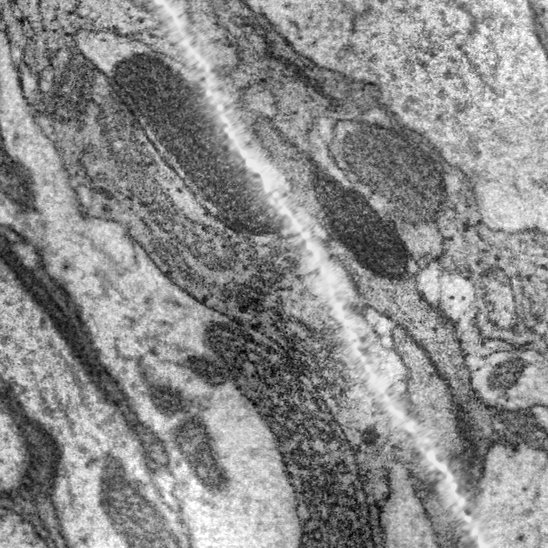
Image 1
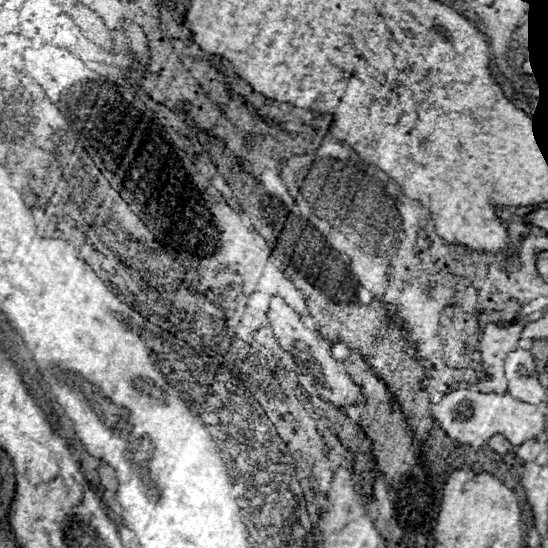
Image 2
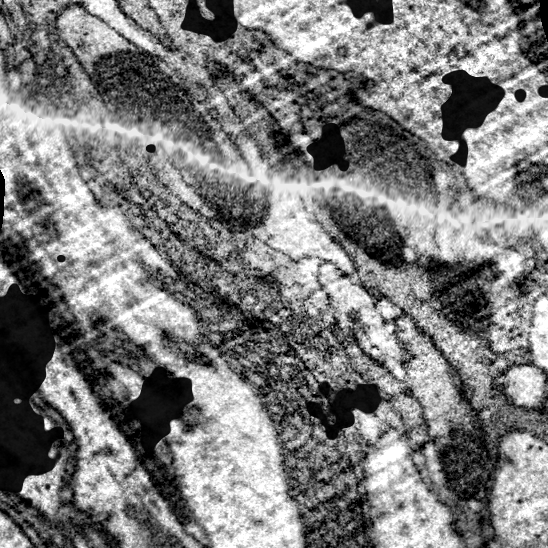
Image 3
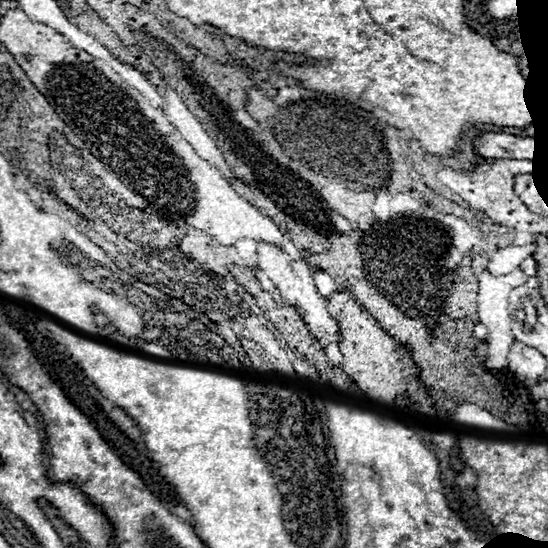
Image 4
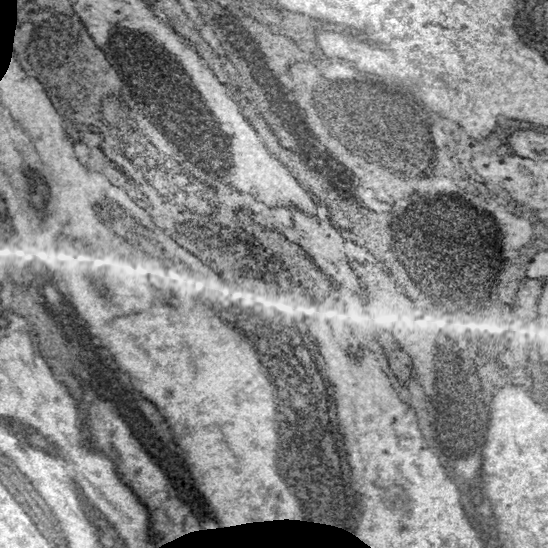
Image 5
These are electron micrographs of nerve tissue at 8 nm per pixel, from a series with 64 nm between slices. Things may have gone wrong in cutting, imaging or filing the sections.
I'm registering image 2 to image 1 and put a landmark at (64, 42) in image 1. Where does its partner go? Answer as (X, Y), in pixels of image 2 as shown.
(15, 65)

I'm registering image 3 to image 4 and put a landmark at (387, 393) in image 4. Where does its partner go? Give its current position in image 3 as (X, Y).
(438, 402)

